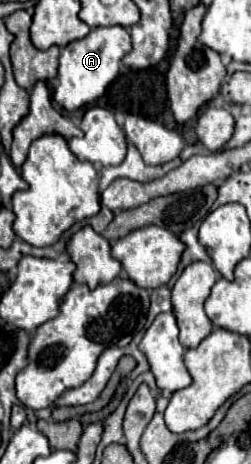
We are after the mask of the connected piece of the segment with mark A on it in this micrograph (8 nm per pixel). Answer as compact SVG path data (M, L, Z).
M124 26L92 28L86 38L70 42L60 54L58 86L54 88L54 100L64 110L78 110L82 106L90 106L116 80L116 76L120 72L120 60L130 50L132 50L130 34Z

